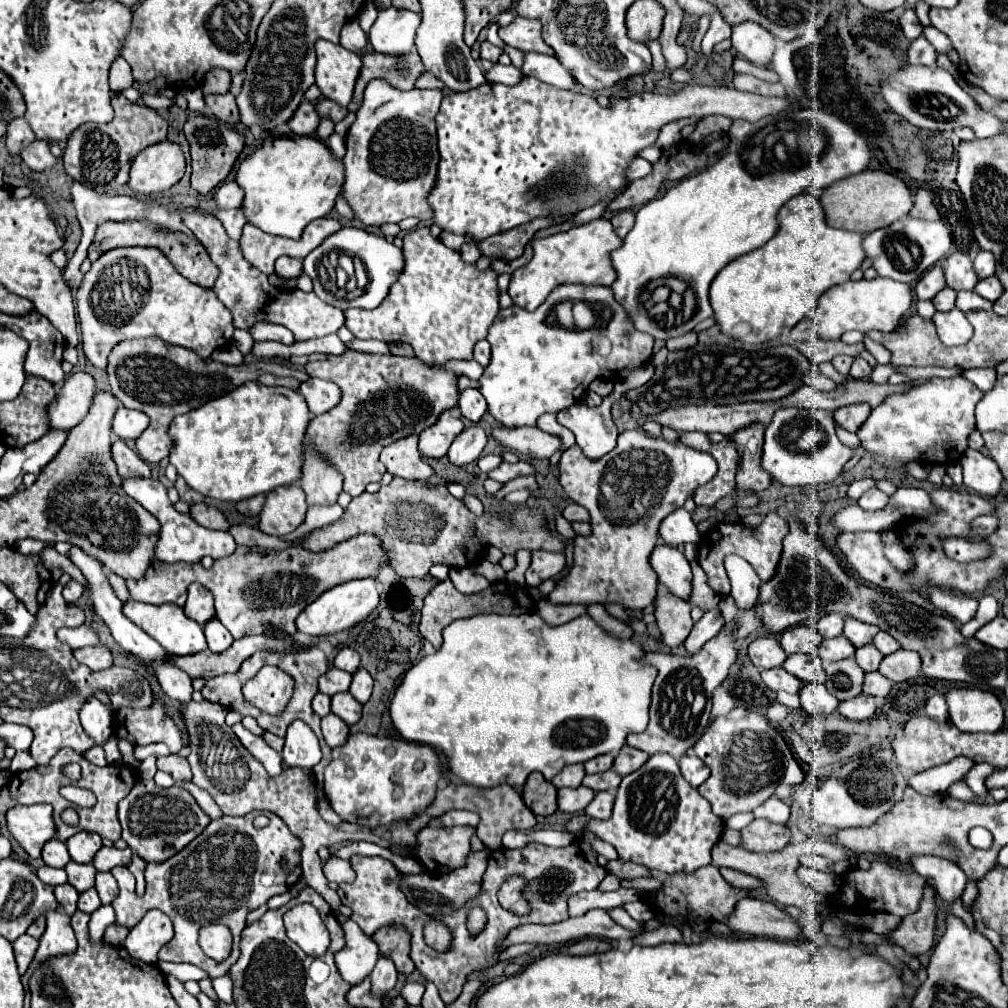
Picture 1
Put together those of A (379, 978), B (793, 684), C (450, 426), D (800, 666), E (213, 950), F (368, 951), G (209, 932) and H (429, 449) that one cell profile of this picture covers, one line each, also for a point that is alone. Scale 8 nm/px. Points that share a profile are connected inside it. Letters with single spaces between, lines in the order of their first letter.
A
B
C H
D
E G
F

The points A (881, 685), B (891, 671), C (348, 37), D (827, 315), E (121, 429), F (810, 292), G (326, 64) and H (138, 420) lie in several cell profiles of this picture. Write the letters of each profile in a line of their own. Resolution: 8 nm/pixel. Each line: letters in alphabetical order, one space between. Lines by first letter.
A
B
C
D
E H
F
G

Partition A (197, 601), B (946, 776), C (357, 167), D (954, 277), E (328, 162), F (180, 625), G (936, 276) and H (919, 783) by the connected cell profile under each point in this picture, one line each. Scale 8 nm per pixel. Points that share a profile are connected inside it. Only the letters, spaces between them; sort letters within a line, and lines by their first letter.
A
B H
C
D
E
F
G

